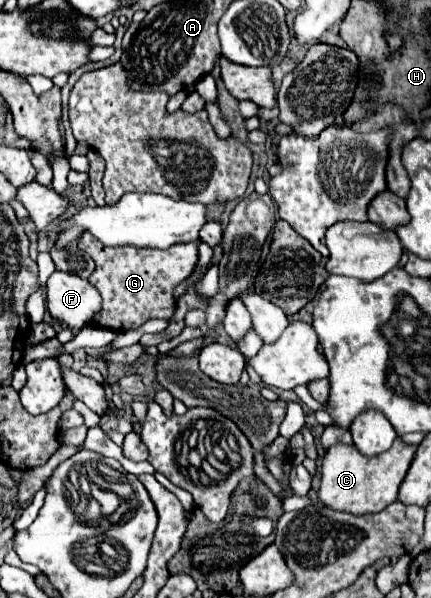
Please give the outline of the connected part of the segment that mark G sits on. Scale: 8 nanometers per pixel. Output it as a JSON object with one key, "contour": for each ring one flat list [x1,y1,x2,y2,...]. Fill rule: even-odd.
{"contour":[[87,232,79,238,79,248,95,260,95,270,89,276,89,282,99,290,103,298,103,308,97,314,97,320,93,320,93,324,117,332,137,330,151,318,171,320,177,310,173,290,191,276,199,256,197,242,173,244,173,248,167,250,109,248]]}

